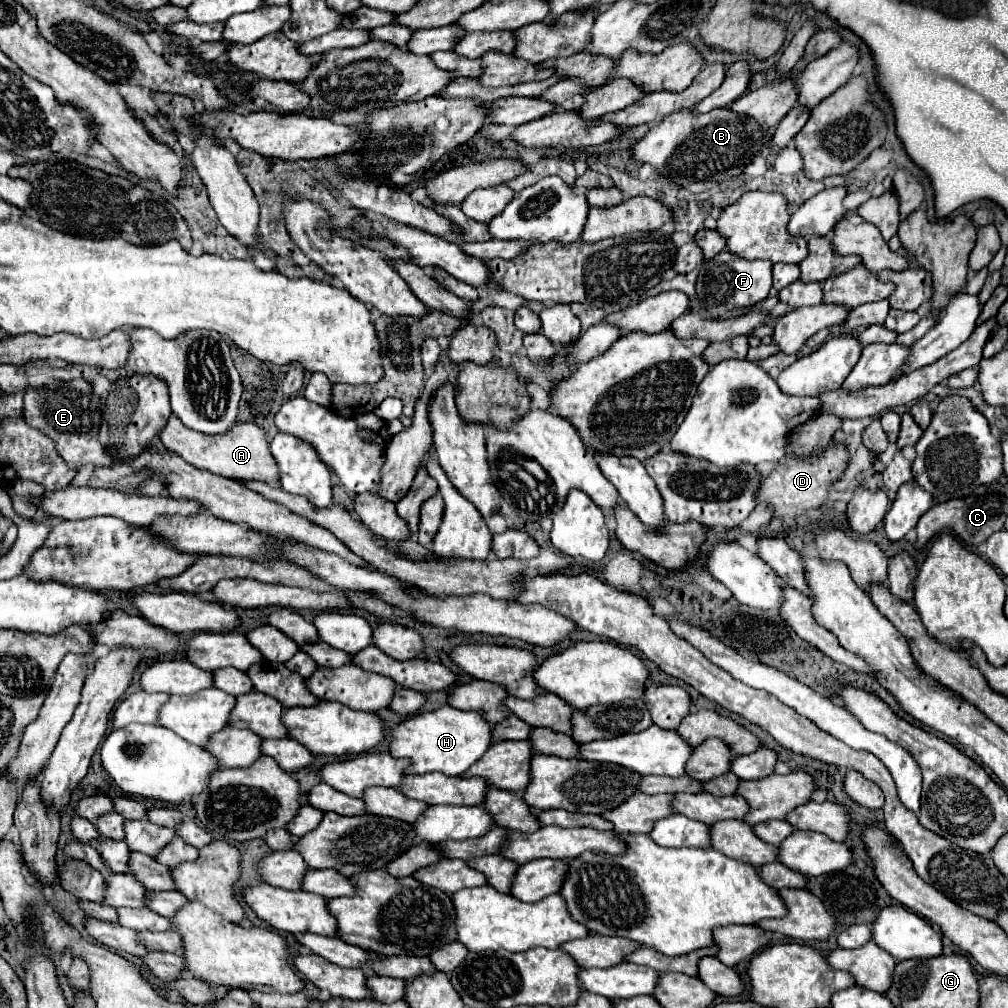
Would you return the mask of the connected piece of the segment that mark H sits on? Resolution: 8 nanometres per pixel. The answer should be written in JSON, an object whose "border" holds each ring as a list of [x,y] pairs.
{"border":[[[444,705],[434,711],[422,711],[390,731],[388,751],[392,757],[410,759],[412,765],[408,773],[432,773],[440,771],[444,775],[462,775],[472,763],[476,763],[482,753],[492,743],[492,725],[482,719],[478,711],[460,711]]]}

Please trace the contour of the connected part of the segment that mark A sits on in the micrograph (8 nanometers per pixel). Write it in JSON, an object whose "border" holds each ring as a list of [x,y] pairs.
{"border":[[[174,413],[170,415],[164,431],[158,431],[158,439],[164,443],[164,447],[176,455],[180,455],[184,461],[198,469],[206,469],[210,473],[218,473],[232,479],[244,479],[244,481],[264,481],[264,483],[278,483],[278,463],[274,461],[274,455],[270,453],[270,445],[266,441],[264,431],[256,423],[238,423],[224,435],[206,435],[194,429],[188,429]]]}

